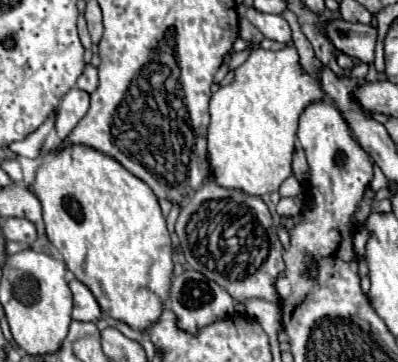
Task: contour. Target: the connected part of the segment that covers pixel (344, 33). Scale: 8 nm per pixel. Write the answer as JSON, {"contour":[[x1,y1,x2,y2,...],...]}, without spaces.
{"contour":[[342,17,332,19,324,33,328,41,342,53,356,57,362,63,374,61,374,45,376,45,376,29,372,25,348,23]]}

